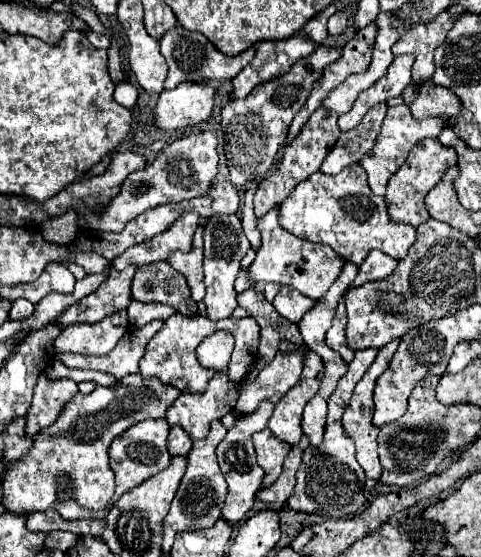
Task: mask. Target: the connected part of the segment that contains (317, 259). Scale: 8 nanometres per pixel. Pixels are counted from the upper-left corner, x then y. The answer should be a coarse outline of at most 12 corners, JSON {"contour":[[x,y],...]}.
{"contour":[[258,220],[250,282],[288,284],[316,300],[344,266],[332,248]]}

